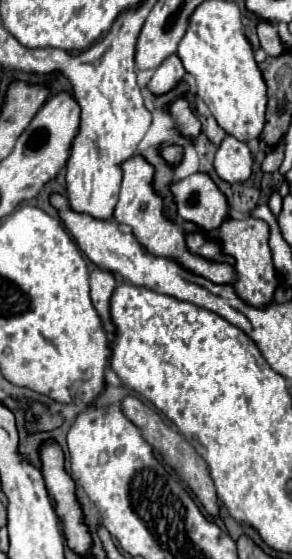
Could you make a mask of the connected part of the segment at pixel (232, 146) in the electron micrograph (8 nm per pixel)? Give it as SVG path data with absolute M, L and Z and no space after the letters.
M225 136L215 154L217 176L229 184L237 184L245 182L251 176L251 168L253 156L249 146L233 136Z

